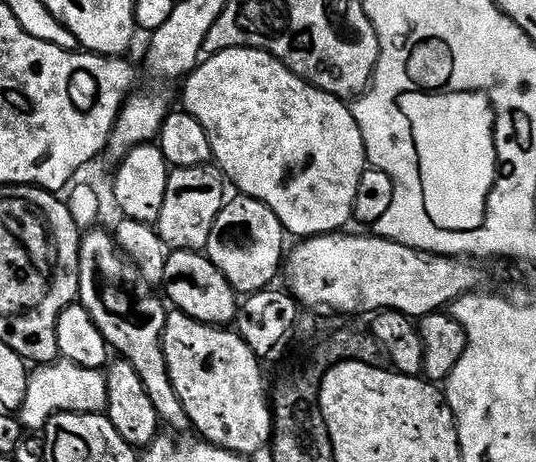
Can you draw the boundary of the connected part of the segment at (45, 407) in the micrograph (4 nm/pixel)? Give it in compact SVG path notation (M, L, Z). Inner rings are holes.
M62 359L50 365L37 365L30 370L29 391L17 414L24 430L42 431L47 421L58 413L97 413L107 408L107 374L103 369L86 369Z

